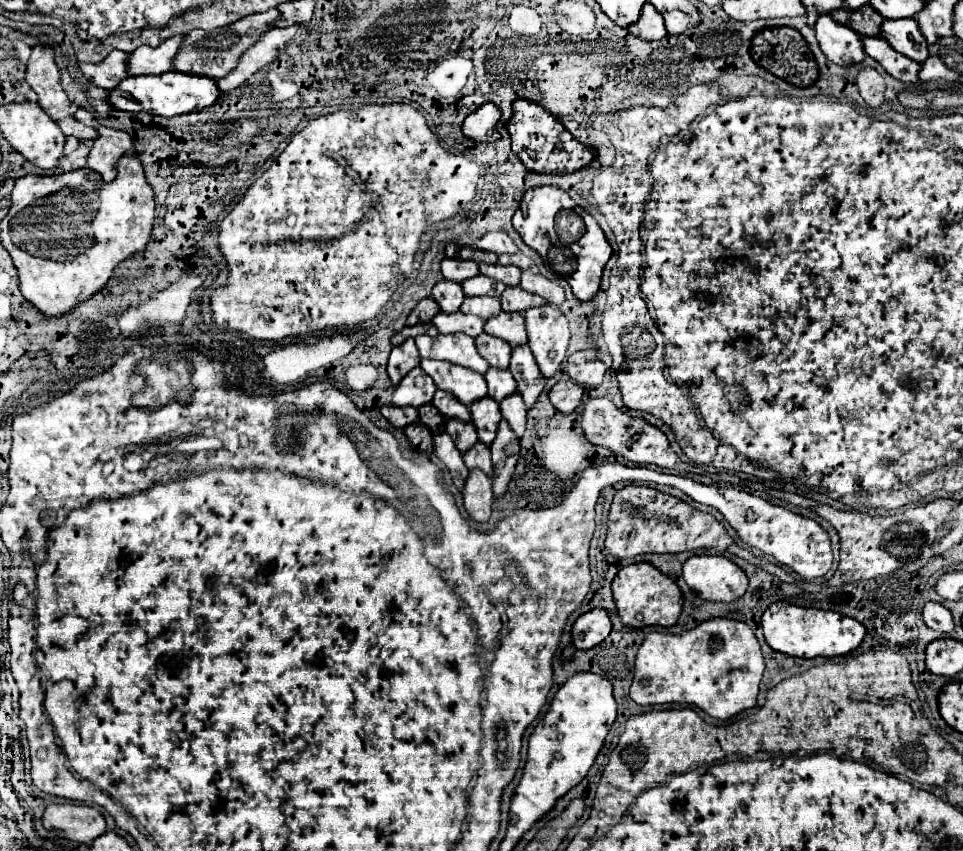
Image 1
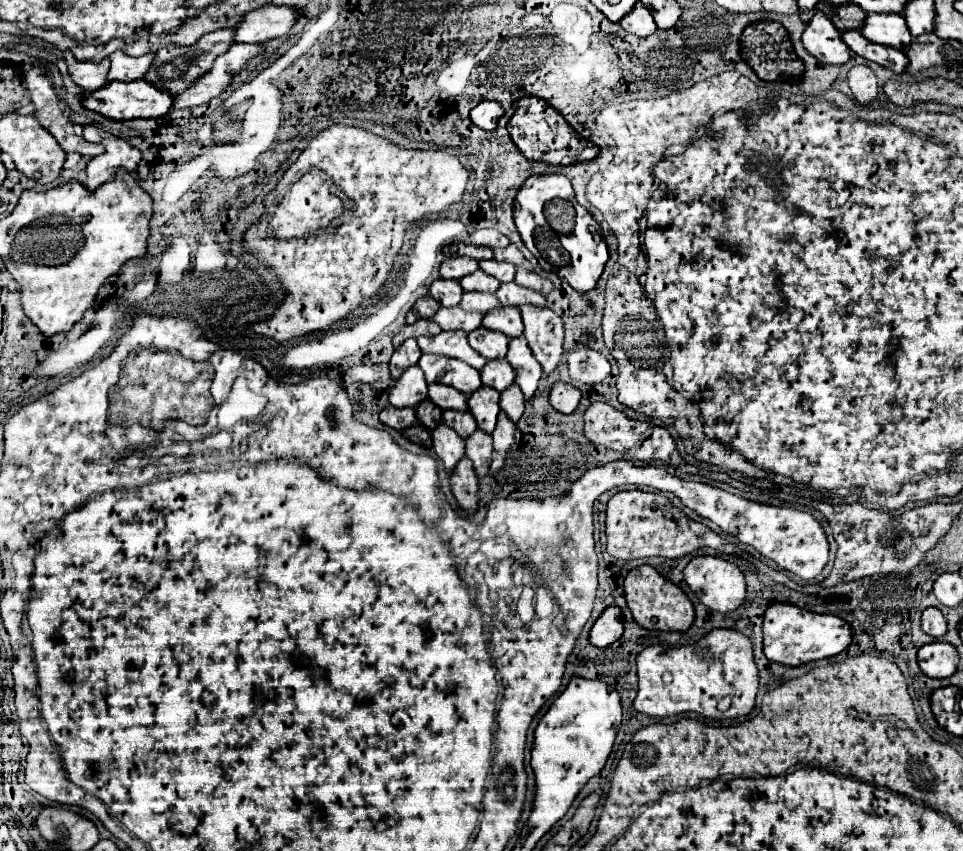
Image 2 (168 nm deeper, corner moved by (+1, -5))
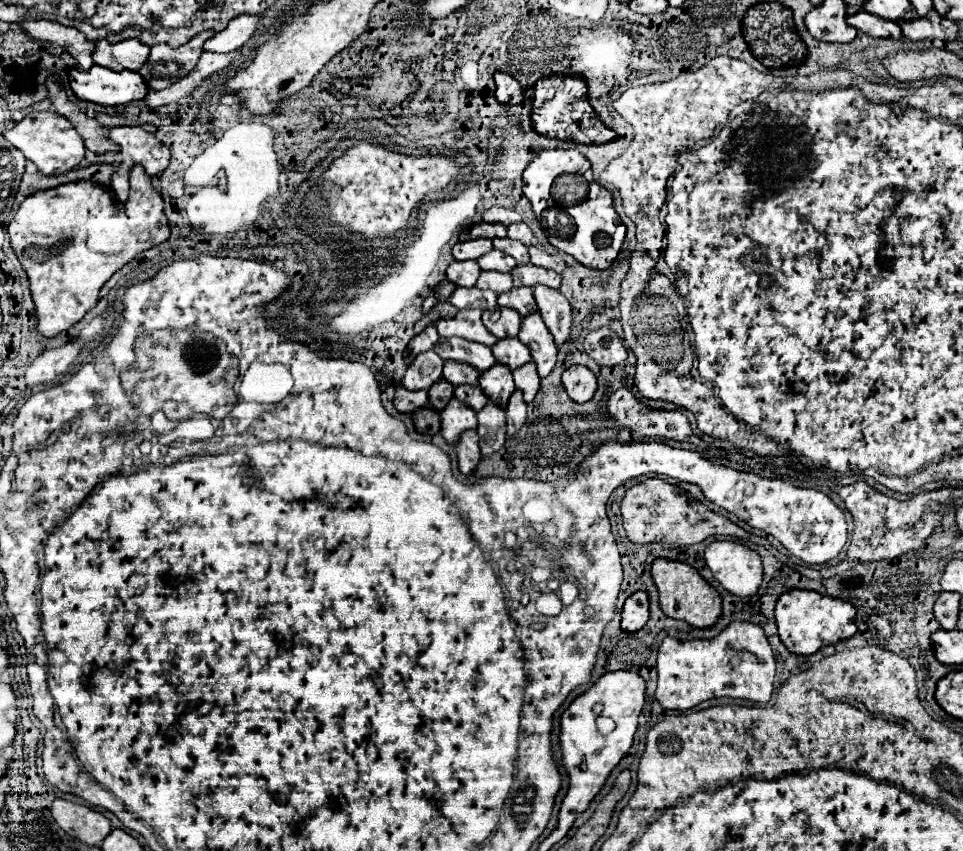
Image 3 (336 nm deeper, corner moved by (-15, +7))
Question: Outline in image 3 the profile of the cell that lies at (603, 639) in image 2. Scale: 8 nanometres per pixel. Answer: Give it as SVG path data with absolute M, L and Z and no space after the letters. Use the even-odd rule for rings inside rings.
M636 591L634 595L630 595L624 603L624 611L622 611L622 629L628 633L640 631L650 613L648 613L648 593L646 591Z

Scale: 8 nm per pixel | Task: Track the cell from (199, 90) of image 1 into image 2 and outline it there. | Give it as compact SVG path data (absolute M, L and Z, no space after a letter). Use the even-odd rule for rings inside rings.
M140 79L140 81L130 81L130 83L120 83L120 81L112 81L108 85L104 85L98 91L92 93L84 93L82 95L82 105L90 111L96 111L108 119L162 119L172 111L172 99L174 95L168 93L166 89L156 89L152 83Z

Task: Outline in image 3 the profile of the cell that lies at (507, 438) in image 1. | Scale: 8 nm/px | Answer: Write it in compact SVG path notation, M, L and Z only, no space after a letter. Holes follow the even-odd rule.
M516 389L508 401L508 407L506 407L506 417L508 417L508 423L506 423L506 433L508 437L512 437L516 433L516 429L520 429L526 421L526 403L522 399L522 393L520 389Z

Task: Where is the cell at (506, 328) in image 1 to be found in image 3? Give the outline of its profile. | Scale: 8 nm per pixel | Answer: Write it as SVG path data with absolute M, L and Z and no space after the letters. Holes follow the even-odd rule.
M514 287L508 293L498 295L498 307L512 307L522 317L526 317L526 315L530 315L530 313L536 311L534 293L532 293L530 287Z

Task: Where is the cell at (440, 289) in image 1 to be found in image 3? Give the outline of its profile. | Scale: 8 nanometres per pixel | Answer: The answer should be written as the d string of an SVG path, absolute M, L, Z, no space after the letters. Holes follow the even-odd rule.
M452 261L446 277L458 287L474 287L480 277L480 265L476 261Z

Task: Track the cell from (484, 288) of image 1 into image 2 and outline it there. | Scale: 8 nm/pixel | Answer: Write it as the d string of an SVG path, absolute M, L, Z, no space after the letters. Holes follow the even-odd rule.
M476 271L472 275L466 275L460 279L460 285L464 291L480 291L480 293L496 293L496 289L500 287L500 281L486 275L484 271Z

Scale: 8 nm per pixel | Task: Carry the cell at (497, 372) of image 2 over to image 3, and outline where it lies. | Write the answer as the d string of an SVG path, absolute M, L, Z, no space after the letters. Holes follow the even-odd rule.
M506 337L506 339L500 339L494 347L492 347L492 353L496 357L498 363L504 363L508 365L510 369L518 369L522 367L524 363L532 361L530 357L530 349L518 341L518 337Z

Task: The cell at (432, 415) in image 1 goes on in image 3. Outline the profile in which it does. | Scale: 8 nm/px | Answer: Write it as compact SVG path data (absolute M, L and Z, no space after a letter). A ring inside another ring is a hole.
M440 379L432 385L432 389L428 389L428 403L436 409L436 411L442 411L448 401L454 397L454 387L448 385L448 381Z

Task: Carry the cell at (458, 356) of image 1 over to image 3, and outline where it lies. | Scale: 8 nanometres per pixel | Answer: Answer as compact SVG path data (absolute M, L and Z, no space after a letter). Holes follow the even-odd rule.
M480 309L458 311L456 317L440 319L436 323L438 333L440 333L440 337L454 337L456 335L456 337L464 337L464 339L470 339L470 341L484 343L484 345L492 347L498 339L492 333L488 333L488 329L484 327L480 315L482 315Z

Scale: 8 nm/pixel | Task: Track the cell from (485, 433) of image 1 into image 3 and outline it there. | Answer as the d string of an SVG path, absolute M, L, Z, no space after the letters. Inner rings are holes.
M492 365L488 371L480 375L480 387L490 401L506 409L508 397L514 393L514 379L508 365Z

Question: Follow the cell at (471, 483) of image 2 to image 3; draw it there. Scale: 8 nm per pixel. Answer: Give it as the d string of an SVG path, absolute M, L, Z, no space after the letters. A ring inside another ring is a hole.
M472 429L468 433L462 433L460 441L456 441L454 445L454 451L458 455L458 469L464 475L470 475L482 457L480 447L478 447L478 435Z

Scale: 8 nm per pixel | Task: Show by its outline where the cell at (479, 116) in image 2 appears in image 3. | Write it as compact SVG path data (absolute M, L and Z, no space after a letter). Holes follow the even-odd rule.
M496 71L494 81L496 81L496 99L500 103L516 105L516 103L524 101L524 91L522 91L520 83L516 79L512 79L512 75L508 75L504 71Z

